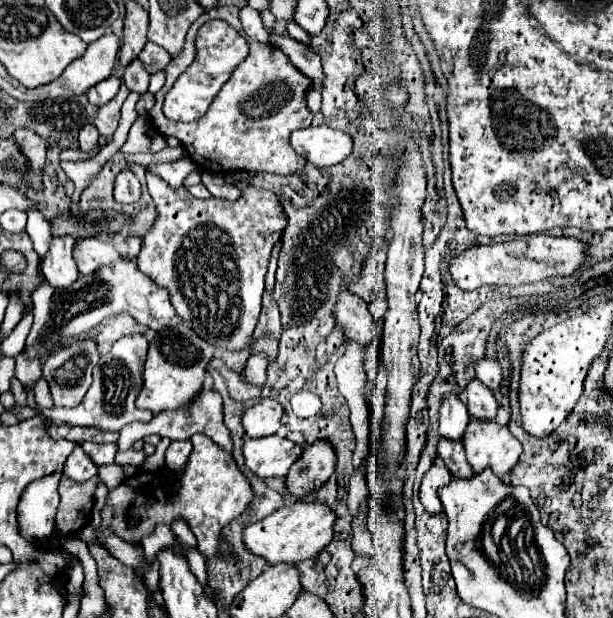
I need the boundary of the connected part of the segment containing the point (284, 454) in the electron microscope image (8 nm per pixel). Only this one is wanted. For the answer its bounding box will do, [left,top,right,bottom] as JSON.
[243,434,301,478]

